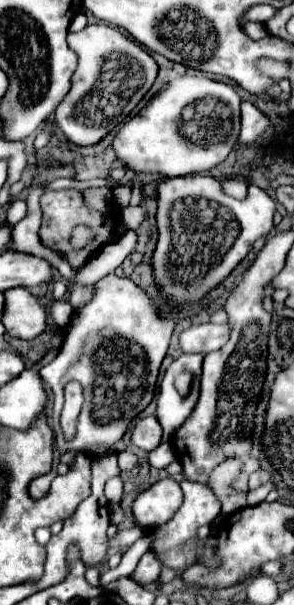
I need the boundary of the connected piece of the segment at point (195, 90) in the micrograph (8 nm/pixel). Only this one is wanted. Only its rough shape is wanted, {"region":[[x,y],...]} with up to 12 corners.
{"region":[[179,77],[113,139],[135,173],[181,177],[239,137],[237,91]]}

